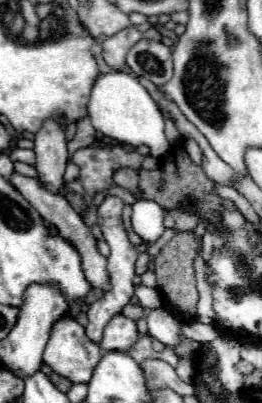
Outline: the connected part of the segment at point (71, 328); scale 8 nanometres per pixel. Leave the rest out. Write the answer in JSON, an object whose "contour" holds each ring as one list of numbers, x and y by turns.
{"contour":[[61,318,51,330,43,362,73,384,89,384,103,352,73,318]]}

